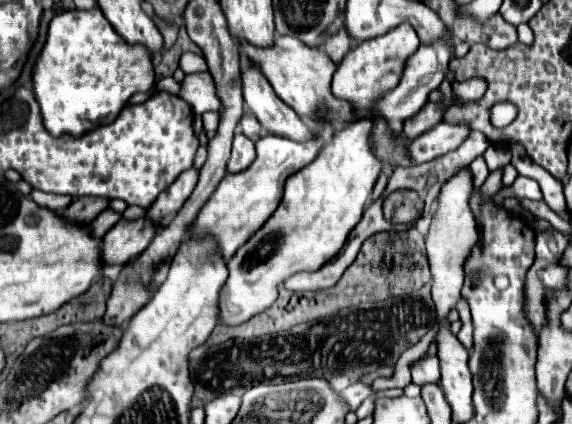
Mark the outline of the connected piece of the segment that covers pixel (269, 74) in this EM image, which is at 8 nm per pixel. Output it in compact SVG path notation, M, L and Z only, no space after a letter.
M279 36L273 40L273 46L267 48L257 48L245 40L239 40L239 52L243 58L247 58L249 62L253 62L261 74L269 80L269 84L273 86L273 90L277 92L277 96L291 106L301 118L313 118L313 114L327 104L329 114L327 120L333 124L333 128L341 128L347 122L353 122L357 116L353 116L353 108L349 104L345 104L343 100L335 100L331 96L331 78L335 72L335 62L321 50L321 48L311 48L307 44L303 44L301 40L295 40L293 36Z

